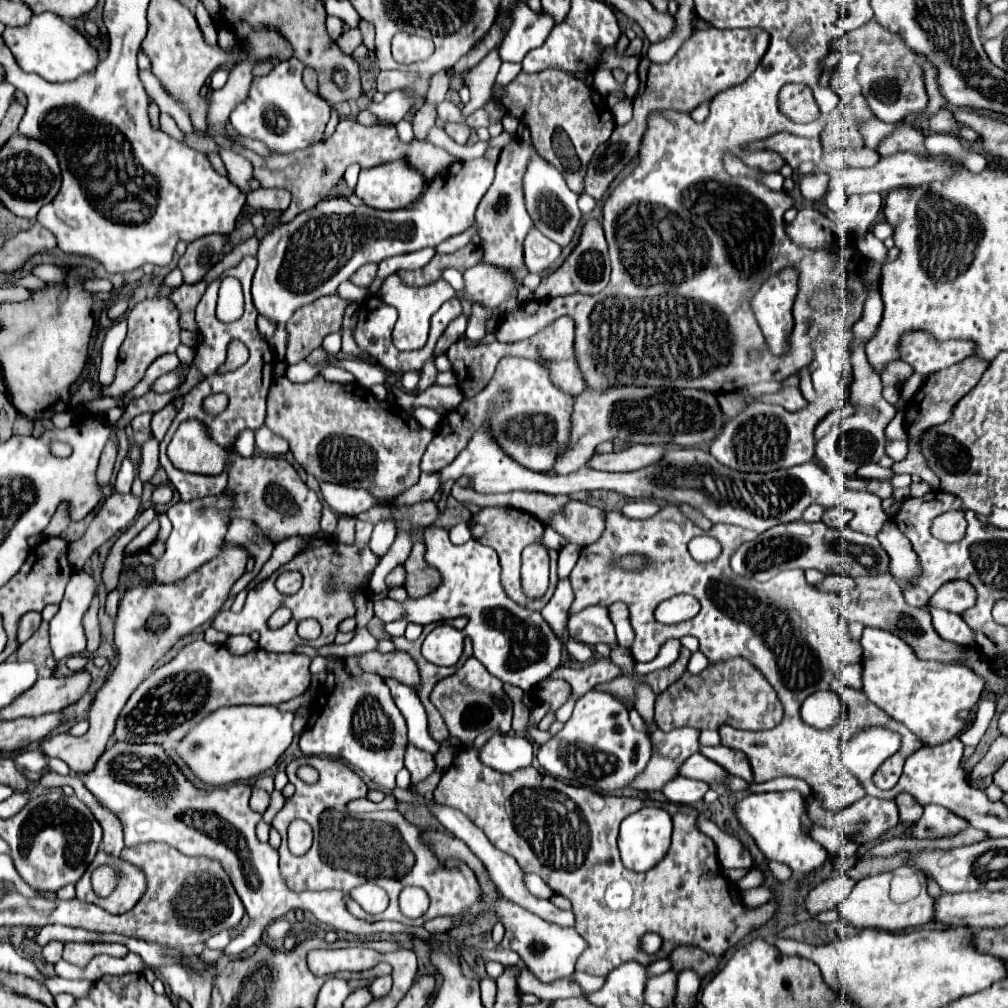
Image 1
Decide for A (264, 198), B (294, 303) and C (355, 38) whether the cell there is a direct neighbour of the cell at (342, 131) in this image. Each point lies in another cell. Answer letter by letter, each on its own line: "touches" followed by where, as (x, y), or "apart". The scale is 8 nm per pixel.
A: touches (281, 189)
B: touches (309, 208)
C: apart

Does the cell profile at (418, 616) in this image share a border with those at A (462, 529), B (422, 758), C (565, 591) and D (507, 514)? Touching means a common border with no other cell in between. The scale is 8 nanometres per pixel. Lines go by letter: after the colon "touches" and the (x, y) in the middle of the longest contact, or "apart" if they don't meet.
A: touches (457, 543)
B: apart
C: touches (549, 624)
D: touches (501, 574)

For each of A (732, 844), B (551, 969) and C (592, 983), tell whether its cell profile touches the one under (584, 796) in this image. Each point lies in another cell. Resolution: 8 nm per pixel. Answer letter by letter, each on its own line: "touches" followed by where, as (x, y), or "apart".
A: touches (712, 840)
B: touches (584, 949)
C: touches (590, 974)

